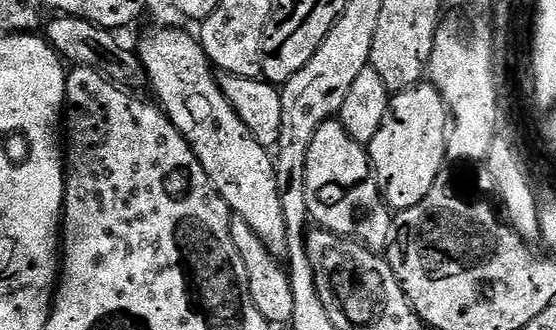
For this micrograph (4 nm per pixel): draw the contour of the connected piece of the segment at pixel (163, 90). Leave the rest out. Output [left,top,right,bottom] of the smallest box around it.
[137,27,287,253]

